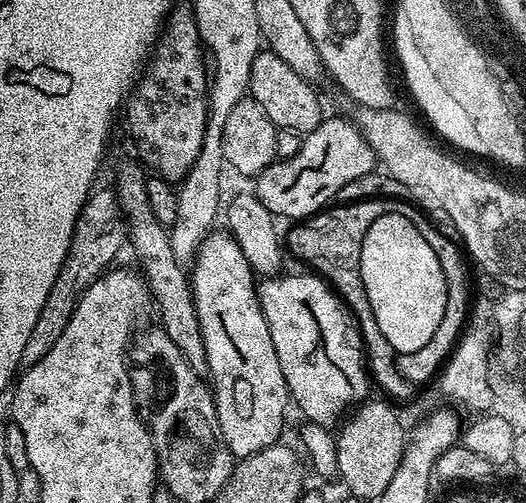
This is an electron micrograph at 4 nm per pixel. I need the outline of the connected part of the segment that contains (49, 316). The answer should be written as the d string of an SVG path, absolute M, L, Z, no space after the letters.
M96 187L79 212L69 254L59 271L57 282L53 284L53 290L47 295L41 318L37 318L33 334L29 334L29 342L23 355L24 369L32 368L34 364L41 362L41 358L45 358L45 354L49 354L57 338L61 338L61 330L65 330L81 294L85 294L87 287L118 261L115 259L118 258L119 251L123 247L126 249L128 244L128 223L119 208L116 193L110 187L109 189Z

